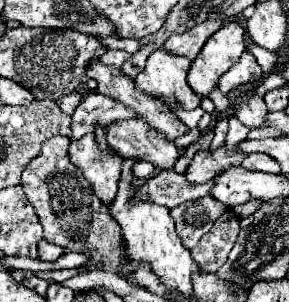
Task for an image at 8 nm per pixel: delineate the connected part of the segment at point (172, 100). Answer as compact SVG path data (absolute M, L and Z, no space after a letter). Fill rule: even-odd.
M159 48L149 56L145 70L135 78L135 82L137 88L149 96L163 96L175 108L193 110L201 104L201 98L195 96L187 84L189 68L191 60Z

